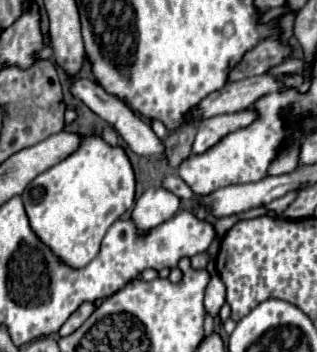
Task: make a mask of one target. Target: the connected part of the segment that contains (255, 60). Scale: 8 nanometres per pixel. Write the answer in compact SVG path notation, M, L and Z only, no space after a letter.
M264 38L262 42L258 42L258 46L254 46L254 50L250 50L250 54L246 54L246 58L234 64L234 70L230 70L230 82L264 74L268 72L268 68L288 58L290 52L292 50L286 44L282 44L278 38Z

